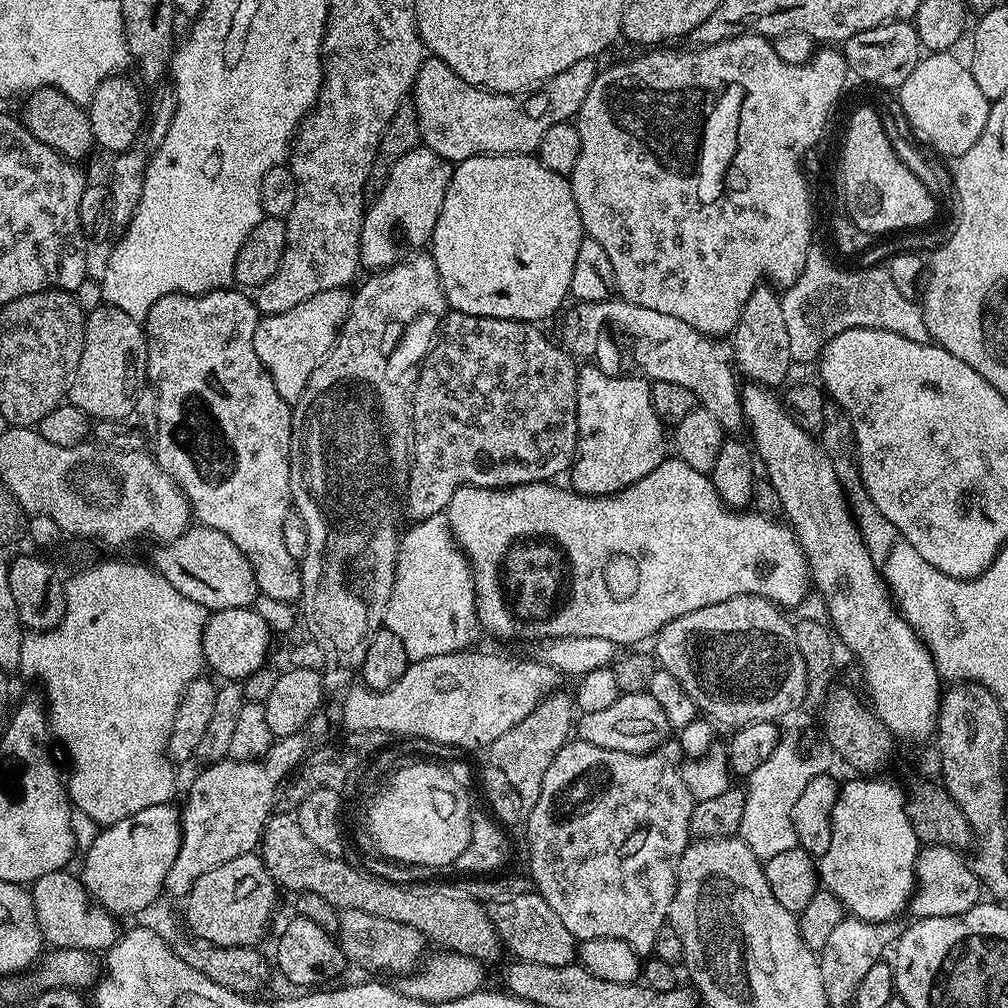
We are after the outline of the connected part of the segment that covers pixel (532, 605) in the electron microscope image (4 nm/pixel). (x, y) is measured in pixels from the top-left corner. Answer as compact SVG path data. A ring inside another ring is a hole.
M666 458L654 470L650 470L650 474L646 474L646 478L642 478L638 482L634 482L629 488L623 488L621 492L616 492L612 496L582 496L578 492L572 491L571 487L564 486L559 488L559 483L556 482L541 482L539 484L515 484L512 488L479 488L473 484L461 484L460 487L454 490L454 494L450 498L446 509L446 519L448 527L452 533L452 539L460 546L460 551L468 558L469 564L472 566L472 581L476 587L476 619L479 627L484 628L492 636L497 636L500 640L538 640L537 642L545 642L550 639L558 638L579 638L591 635L597 635L599 638L608 638L610 642L617 646L636 646L639 640L644 640L655 637L661 628L664 628L672 619L678 618L680 615L690 614L691 611L700 610L702 607L710 606L712 603L725 602L728 598L734 595L758 595L762 598L772 601L773 604L781 609L789 610L788 608L796 608L804 600L804 595L807 594L808 588L810 592L810 573L808 571L808 560L804 556L802 546L796 540L796 533L792 531L787 523L779 522L775 524L772 520L767 520L764 516L759 516L753 510L736 511L730 510L728 505L721 500L718 490L714 490L711 479L705 473L694 470L690 466L686 466L686 462L682 462L679 458Z

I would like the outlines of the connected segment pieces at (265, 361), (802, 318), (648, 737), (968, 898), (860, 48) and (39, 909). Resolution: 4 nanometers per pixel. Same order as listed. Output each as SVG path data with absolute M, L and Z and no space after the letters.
M348 288L322 290L306 298L306 302L298 302L294 310L273 316L261 315L254 330L254 354L258 354L262 366L266 366L270 378L274 378L274 386L278 386L278 394L282 394L284 400L295 402L302 398L308 379L336 345L352 298L353 293Z
M816 244L807 252L807 262L802 274L790 288L785 289L781 301L788 331L791 360L798 366L810 362L815 363L834 337L850 329L882 329L890 333L902 334L912 342L929 343L931 341L925 324L923 307L898 290L887 267L844 270L830 262Z
M645 690L621 693L618 701L608 709L591 714L581 713L576 722L576 730L579 739L602 749L647 755L657 749L655 747L665 738L666 733L669 733L670 727L658 701Z
M929 844L921 847L916 857L916 887L910 901L913 917L957 916L981 903L982 885L976 876L975 867L963 860L961 853L954 848Z
M896 20L893 24L883 24L874 26L874 30L862 30L862 34L854 34L849 40L843 41L842 51L844 60L848 63L849 73L860 80L865 80L868 84L873 84L876 88L892 88L899 90L902 82L910 78L914 66L922 59L922 45L919 34L916 32L915 23Z
M61 870L42 874L42 878L32 881L30 895L32 905L36 911L36 921L40 927L40 934L45 945L57 948L77 948L97 954L107 953L116 943L117 917L93 901L92 896L84 888L79 875L71 871Z

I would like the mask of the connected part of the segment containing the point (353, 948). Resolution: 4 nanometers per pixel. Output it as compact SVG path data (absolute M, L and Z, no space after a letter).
M353 908L343 909L339 916L340 925L337 926L335 935L349 965L357 964L368 972L384 972L387 968L392 972L400 972L399 974L416 971L425 955L426 937L421 932L416 932L414 926L390 922L390 918L378 918L378 914L366 914L366 910Z

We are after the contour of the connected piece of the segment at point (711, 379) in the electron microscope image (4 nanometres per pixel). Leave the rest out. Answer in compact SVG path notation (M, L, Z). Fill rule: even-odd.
M612 296L607 300L599 300L598 303L586 303L577 301L563 313L563 320L560 326L559 341L564 350L575 359L588 360L593 357L593 340L598 334L605 331L608 322L616 324L622 328L632 340L632 358L636 362L638 369L649 381L662 381L677 383L678 386L685 386L692 394L696 396L697 403L714 414L714 418L726 432L742 428L745 425L744 411L741 408L740 382L737 382L737 373L733 365L725 358L720 356L713 339L704 336L694 330L686 322L673 318L670 314L659 313L658 310L649 310L644 306L638 306L625 300L621 296Z

